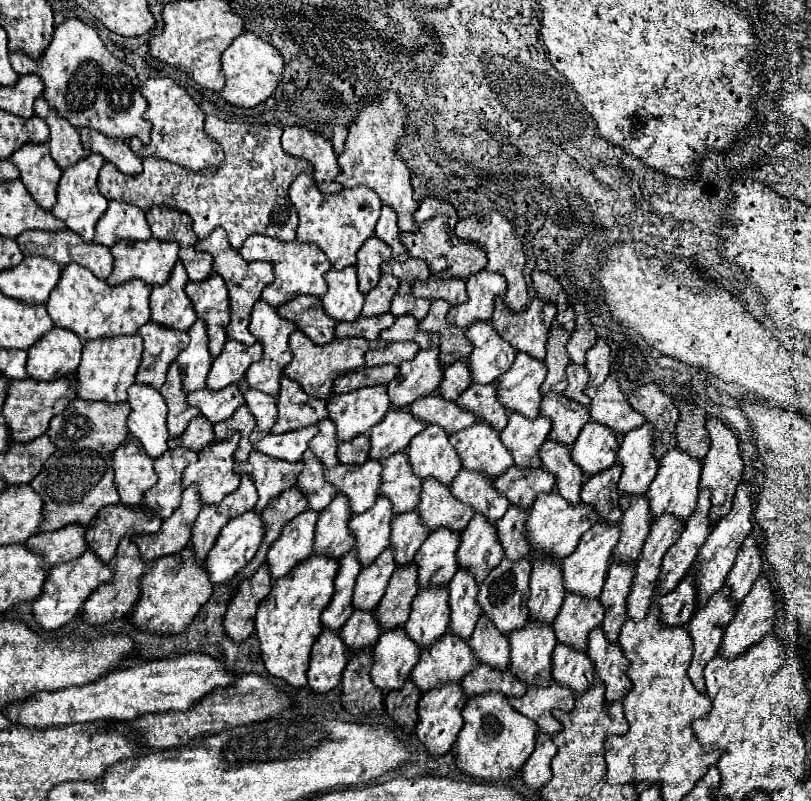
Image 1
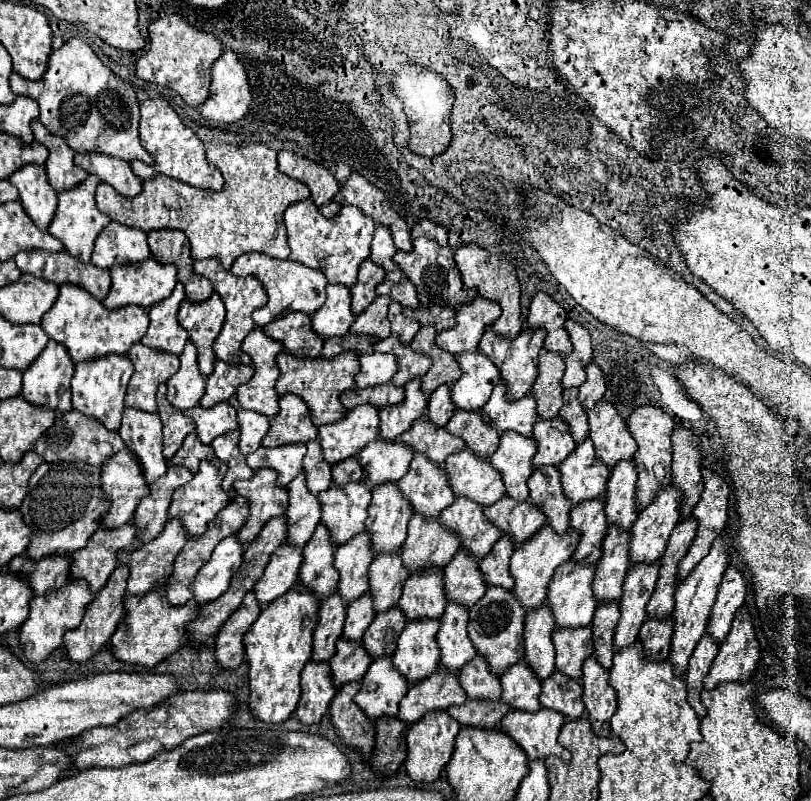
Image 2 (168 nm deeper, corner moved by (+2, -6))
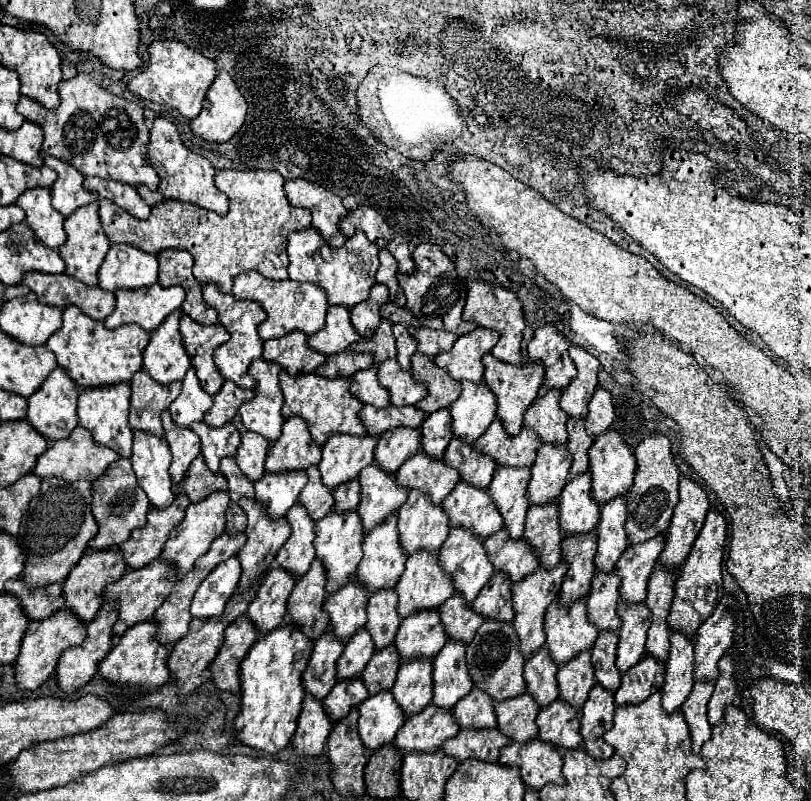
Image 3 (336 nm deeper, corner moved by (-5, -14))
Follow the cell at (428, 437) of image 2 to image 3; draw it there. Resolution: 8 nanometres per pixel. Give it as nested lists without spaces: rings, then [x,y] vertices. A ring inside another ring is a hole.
[[[423,450],[409,456],[395,476],[401,486],[427,492],[435,504],[441,504],[461,478],[453,466],[439,458],[431,458]]]

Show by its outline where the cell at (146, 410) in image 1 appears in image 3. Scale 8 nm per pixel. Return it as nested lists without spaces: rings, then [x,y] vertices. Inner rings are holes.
[[[133,434],[133,470],[139,486],[145,490],[153,506],[169,506],[173,502],[173,482],[169,478],[169,444],[153,434]]]

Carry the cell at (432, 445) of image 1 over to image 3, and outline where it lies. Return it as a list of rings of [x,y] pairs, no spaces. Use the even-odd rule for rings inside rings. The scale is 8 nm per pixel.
[[[411,490],[407,502],[399,508],[399,536],[405,554],[413,554],[421,548],[439,552],[449,534],[449,516],[441,506],[433,506],[421,490]]]

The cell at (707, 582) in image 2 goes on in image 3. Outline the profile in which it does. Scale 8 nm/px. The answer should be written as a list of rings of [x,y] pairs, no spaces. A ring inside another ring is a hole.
[[[673,630],[671,634],[671,650],[665,670],[665,684],[663,692],[663,706],[665,710],[677,710],[693,688],[693,646],[695,638],[687,638],[681,630]]]

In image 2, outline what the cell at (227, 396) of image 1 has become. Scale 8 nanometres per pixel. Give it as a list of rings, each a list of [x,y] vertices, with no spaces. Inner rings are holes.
[[[220,402],[212,408],[194,406],[184,414],[196,422],[196,434],[202,440],[202,444],[210,444],[214,438],[238,428],[236,410],[228,402]]]

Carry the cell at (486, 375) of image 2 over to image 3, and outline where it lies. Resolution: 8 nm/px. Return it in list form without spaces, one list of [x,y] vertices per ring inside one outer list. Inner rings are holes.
[[[461,382],[463,392],[451,404],[451,418],[453,418],[453,434],[475,442],[487,426],[493,422],[497,412],[495,394],[483,382]]]

